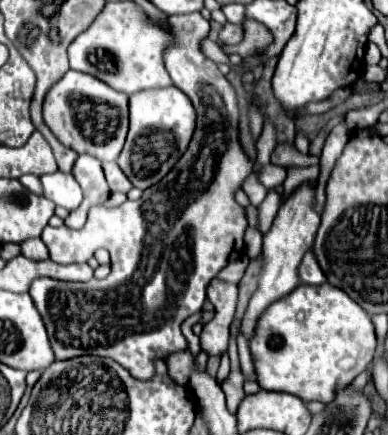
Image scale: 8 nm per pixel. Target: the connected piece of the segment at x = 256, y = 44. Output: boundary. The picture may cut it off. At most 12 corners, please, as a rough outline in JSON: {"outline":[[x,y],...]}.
{"outline":[[246,21],[246,39],[240,45],[224,45],[227,55],[246,57],[264,49],[272,35],[256,21]]}

